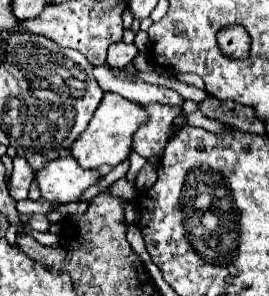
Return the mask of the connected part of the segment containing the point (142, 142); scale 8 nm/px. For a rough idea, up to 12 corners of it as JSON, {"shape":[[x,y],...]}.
{"shape":[[159,103],[145,109],[149,121],[137,129],[133,151],[161,159],[171,123],[181,109]]}

